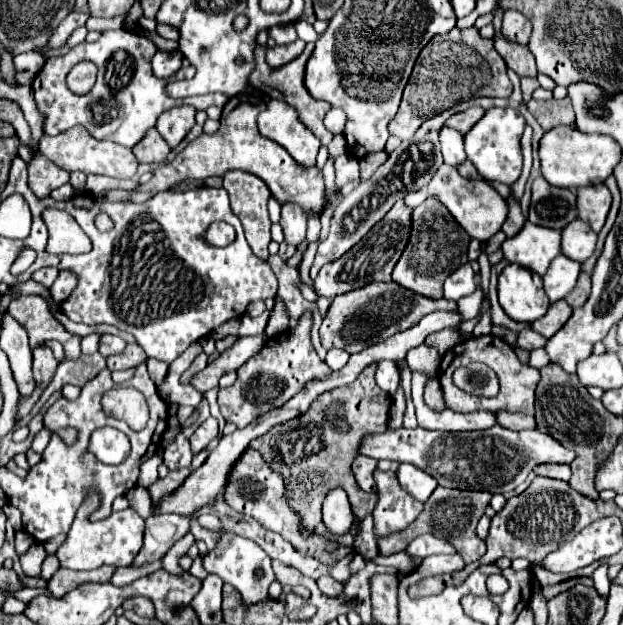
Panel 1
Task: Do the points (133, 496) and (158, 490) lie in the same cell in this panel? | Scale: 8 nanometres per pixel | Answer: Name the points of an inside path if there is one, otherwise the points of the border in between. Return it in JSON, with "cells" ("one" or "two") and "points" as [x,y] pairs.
{"cells":"two","points":[[148,489],[152,499],[153,512]]}

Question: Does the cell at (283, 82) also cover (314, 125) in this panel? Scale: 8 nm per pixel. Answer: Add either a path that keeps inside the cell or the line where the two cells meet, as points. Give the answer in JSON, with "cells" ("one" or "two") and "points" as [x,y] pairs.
{"cells":"one","points":[[301,99]]}

